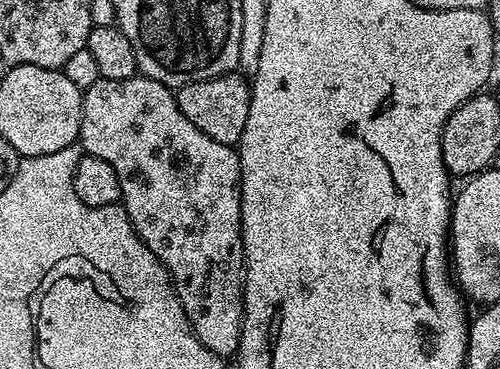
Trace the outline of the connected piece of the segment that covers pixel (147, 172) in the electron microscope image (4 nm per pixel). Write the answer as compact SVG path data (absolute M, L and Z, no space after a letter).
M142 75L123 80L99 78L84 90L79 145L86 156L105 159L105 163L117 171L117 179L121 179L121 204L145 247L149 247L169 271L185 315L227 317L227 309L207 309L207 313L199 309L199 313L195 313L195 305L187 305L187 293L195 293L195 285L199 285L195 277L211 277L211 281L215 281L215 285L211 285L211 301L227 305L227 301L235 301L235 293L227 297L231 281L243 281L238 150L217 143L203 133L185 117L168 86Z

